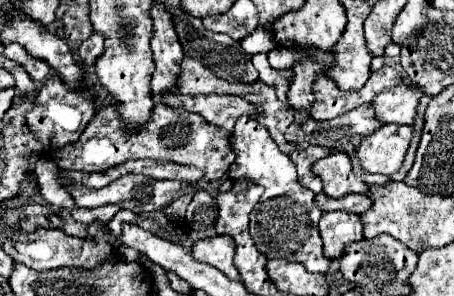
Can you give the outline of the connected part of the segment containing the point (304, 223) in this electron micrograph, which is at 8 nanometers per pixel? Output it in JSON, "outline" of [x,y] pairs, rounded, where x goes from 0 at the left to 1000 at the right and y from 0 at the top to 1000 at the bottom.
{"outline":[[[553,399],[526,405],[509,459],[509,486],[518,500],[522,541],[504,568],[504,595],[557,608],[562,622],[584,635],[584,655],[557,703],[548,750],[548,791],[562,811],[566,838],[588,872],[650,878],[663,885],[685,919],[720,926],[729,872],[711,858],[711,811],[698,770],[711,709],[694,689],[694,655],[659,622],[650,561],[641,554],[637,527],[610,500],[588,432]]]}

